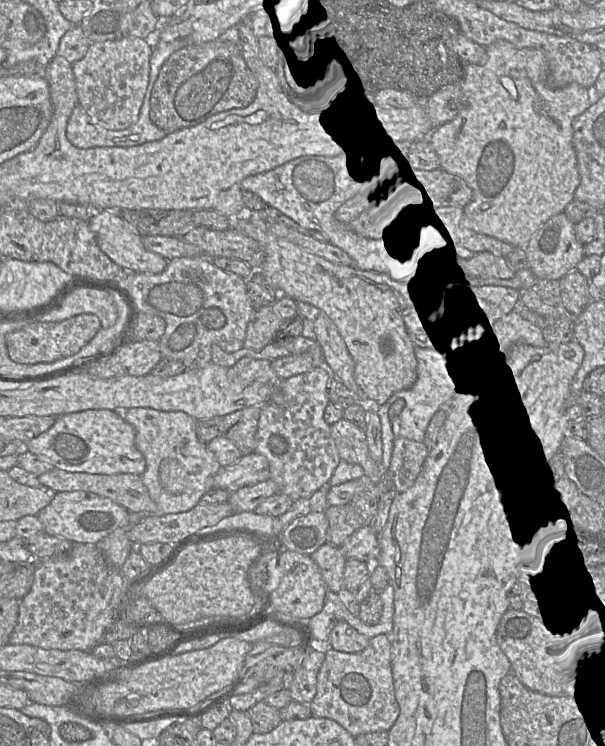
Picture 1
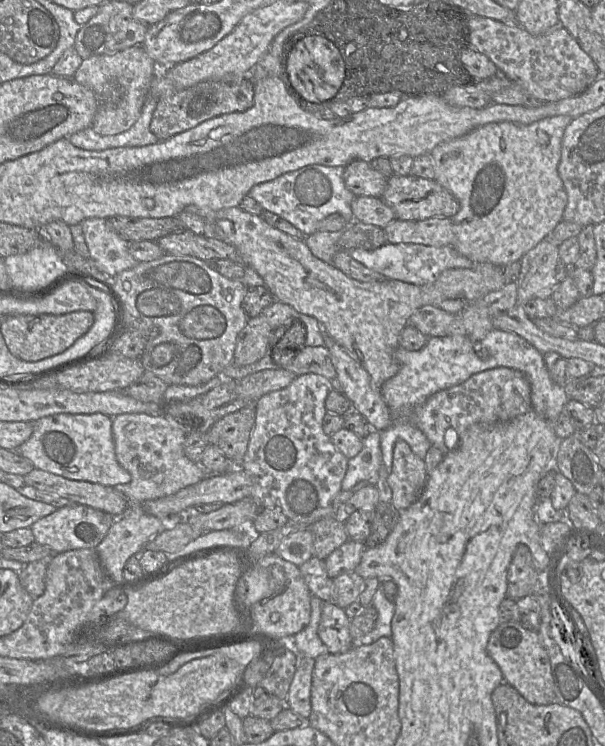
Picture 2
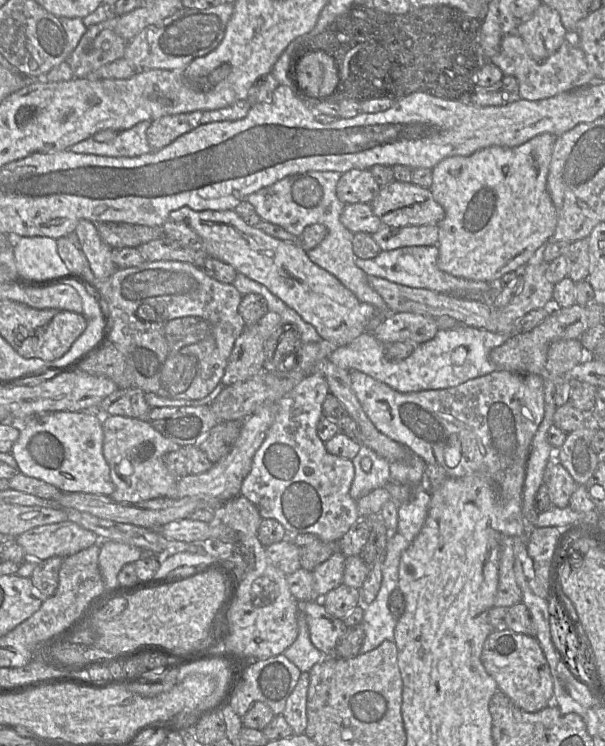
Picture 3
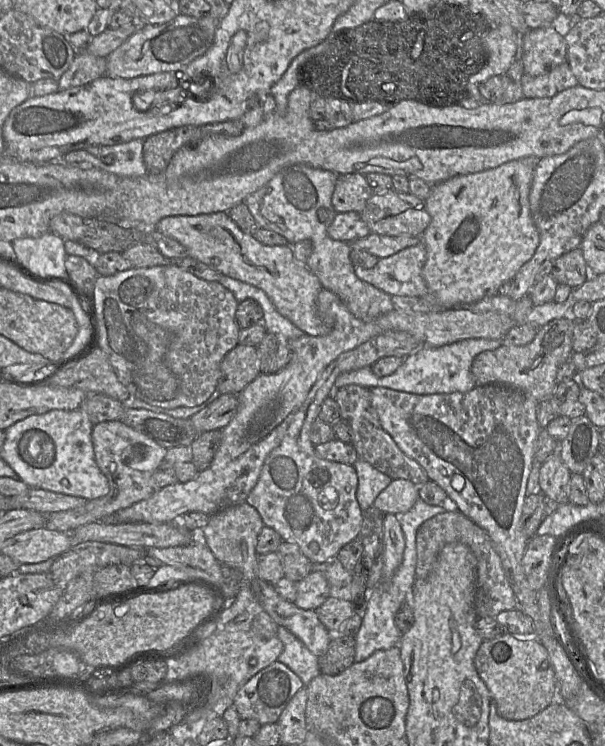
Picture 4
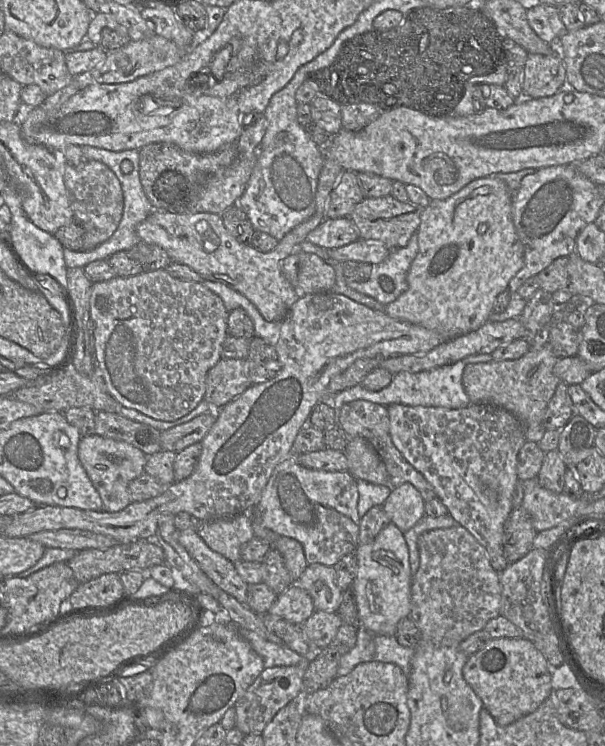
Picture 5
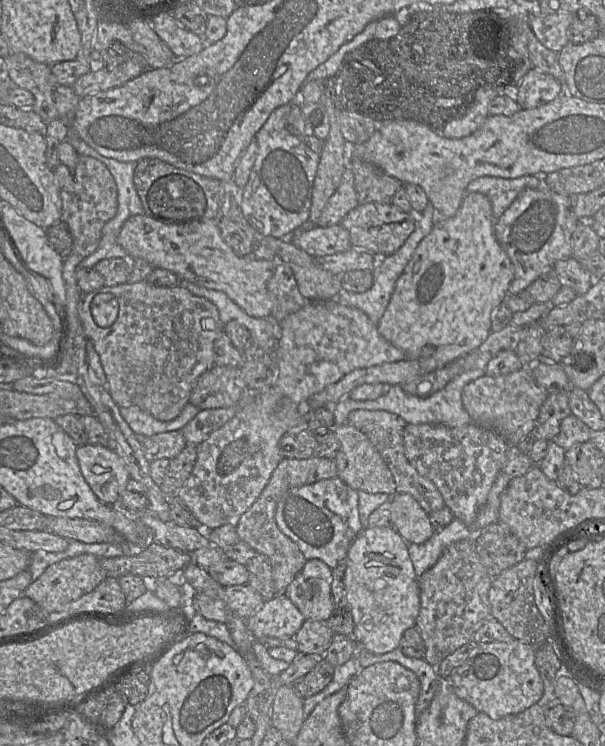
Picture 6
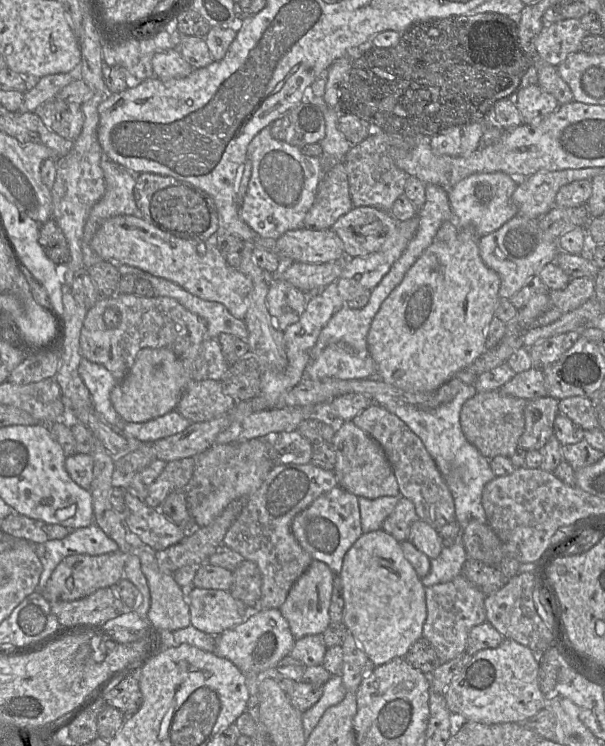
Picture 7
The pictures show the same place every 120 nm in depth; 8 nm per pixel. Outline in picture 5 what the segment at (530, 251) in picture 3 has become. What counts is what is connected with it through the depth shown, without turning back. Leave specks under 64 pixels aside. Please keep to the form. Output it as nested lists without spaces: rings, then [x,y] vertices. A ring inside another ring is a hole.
[[[482,177],[473,180],[446,199],[431,200],[421,213],[421,223],[418,229],[419,252],[413,260],[407,275],[408,289],[394,302],[385,307],[385,313],[391,318],[406,321],[436,332],[443,338],[443,343],[475,332],[490,321],[491,314],[495,313],[494,303],[496,298],[508,289],[510,280],[524,266],[524,248],[512,219],[513,197],[514,195],[503,180],[495,177]]]

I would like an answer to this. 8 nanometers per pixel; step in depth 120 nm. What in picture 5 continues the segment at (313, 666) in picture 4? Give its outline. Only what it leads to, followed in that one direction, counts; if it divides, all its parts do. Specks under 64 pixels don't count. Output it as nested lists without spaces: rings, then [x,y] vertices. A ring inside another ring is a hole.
[[[234,627],[239,635],[263,659],[265,668],[294,666],[304,659],[302,655],[290,649],[283,642],[269,641],[252,630]]]

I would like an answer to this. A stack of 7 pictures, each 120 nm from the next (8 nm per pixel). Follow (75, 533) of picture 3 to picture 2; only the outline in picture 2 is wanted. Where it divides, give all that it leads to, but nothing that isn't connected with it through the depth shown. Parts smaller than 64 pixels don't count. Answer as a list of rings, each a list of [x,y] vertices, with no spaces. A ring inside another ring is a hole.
[[[72,504],[57,508],[55,512],[32,524],[30,529],[34,542],[50,547],[54,553],[62,553],[75,549],[96,549],[113,523],[114,518],[109,513],[83,504]]]

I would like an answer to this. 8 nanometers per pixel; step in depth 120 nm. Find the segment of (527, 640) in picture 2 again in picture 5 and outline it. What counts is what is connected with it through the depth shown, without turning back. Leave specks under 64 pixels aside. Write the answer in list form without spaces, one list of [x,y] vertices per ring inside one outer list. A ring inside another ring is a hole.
[[[524,637],[491,639],[482,649],[469,656],[462,673],[467,684],[481,699],[483,707],[500,726],[507,726],[534,712],[552,694],[547,660],[534,643]]]

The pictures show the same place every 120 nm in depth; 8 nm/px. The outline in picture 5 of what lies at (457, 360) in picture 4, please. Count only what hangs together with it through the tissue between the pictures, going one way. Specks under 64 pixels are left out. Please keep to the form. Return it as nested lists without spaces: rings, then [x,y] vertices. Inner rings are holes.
[[[476,354],[468,356],[454,364],[439,367],[433,370],[419,373],[399,372],[394,375],[391,383],[380,391],[370,391],[365,389],[361,384],[345,389],[325,397],[323,403],[329,404],[336,410],[337,424],[339,410],[346,403],[355,400],[366,400],[383,406],[392,404],[403,404],[407,406],[424,406],[424,407],[441,407],[447,409],[460,409],[468,407],[471,402],[463,386],[463,372],[465,367],[475,363],[485,363],[492,361],[492,354]]]

